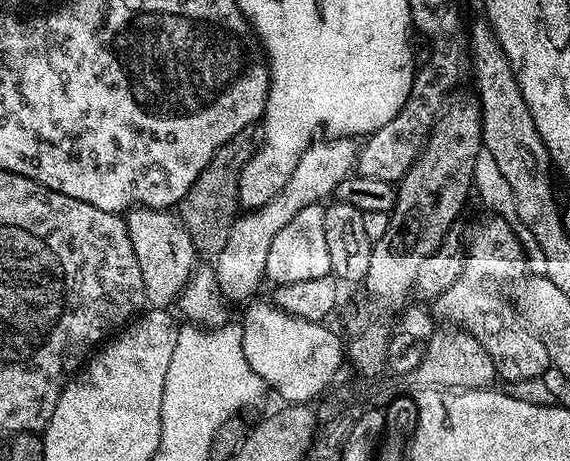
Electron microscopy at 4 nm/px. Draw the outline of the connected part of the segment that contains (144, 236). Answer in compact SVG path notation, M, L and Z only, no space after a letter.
M143 206L131 209L127 213L126 223L138 266L142 270L142 286L146 290L147 303L152 308L162 309L175 305L180 291L184 289L198 264L198 253L190 242L186 226L175 211Z

